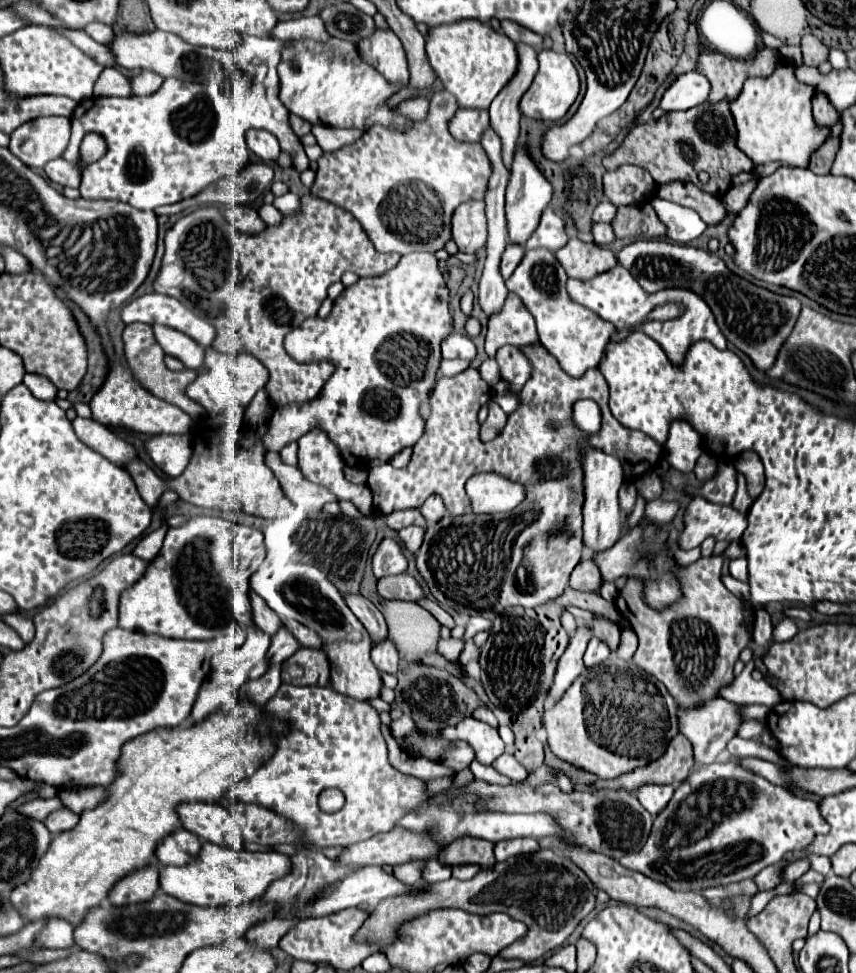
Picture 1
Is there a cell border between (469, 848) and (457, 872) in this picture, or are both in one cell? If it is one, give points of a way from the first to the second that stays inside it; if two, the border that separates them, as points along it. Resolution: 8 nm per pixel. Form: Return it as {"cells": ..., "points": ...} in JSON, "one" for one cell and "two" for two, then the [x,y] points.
{"cells":"two","points":[[452,866],[474,864],[479,865],[482,868]]}

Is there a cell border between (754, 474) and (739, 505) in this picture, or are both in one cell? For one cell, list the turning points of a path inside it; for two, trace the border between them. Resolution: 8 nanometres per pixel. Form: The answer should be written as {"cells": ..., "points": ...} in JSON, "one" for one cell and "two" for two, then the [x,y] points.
{"cells":"two","points":[[742,475],[743,478],[745,478],[745,480],[747,481],[747,494],[750,495],[750,497],[753,500]]}

